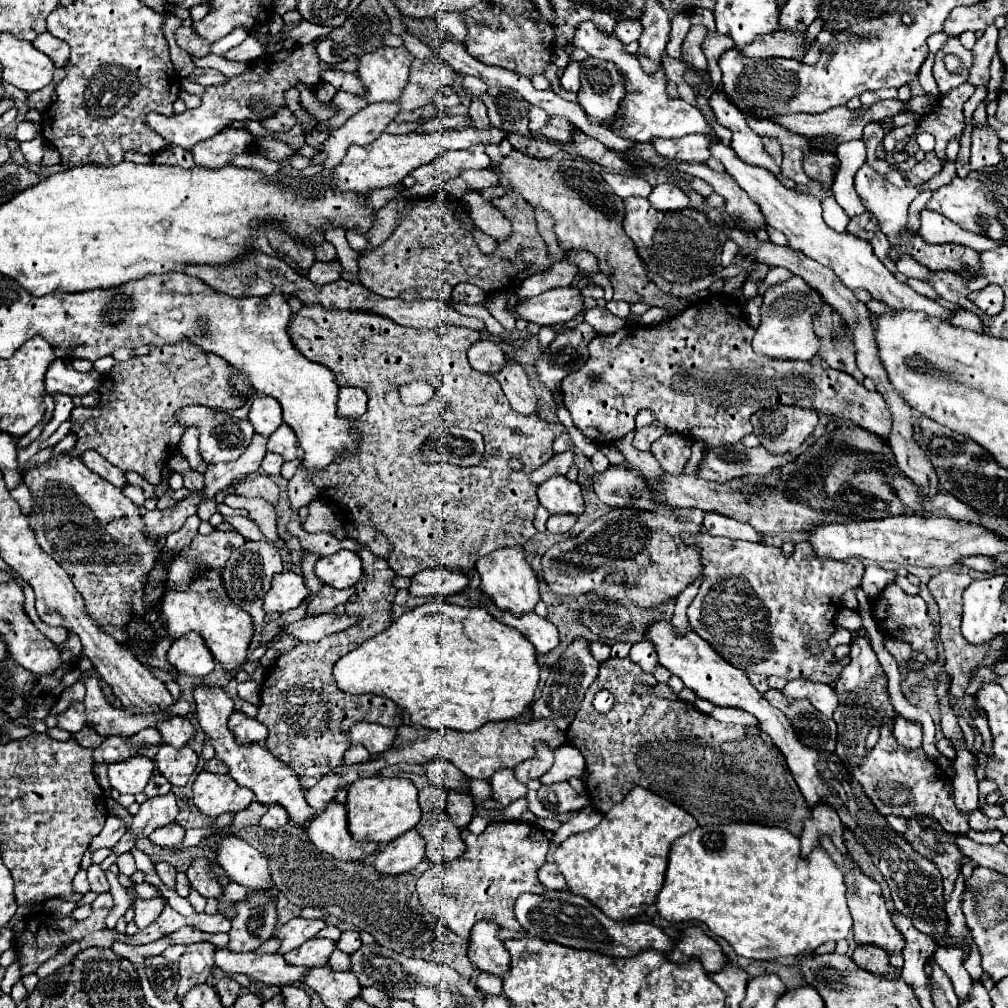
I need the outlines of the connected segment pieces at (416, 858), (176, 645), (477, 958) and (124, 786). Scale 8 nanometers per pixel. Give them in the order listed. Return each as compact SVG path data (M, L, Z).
M412 829L392 843L388 843L374 861L374 869L380 873L404 873L414 869L420 861L426 859L424 855L426 843L424 839Z
M190 631L172 643L168 661L178 673L194 677L204 677L214 669L214 657L196 631Z
M480 921L480 925L474 925L468 943L468 957L478 971L504 977L510 967L510 959L502 941L496 937L498 931L498 925L490 921Z
M130 757L108 767L108 779L118 793L142 793L154 773L154 763L148 757Z

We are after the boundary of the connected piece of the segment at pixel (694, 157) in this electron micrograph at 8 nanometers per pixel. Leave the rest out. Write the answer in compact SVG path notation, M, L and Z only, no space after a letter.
M686 135L680 139L654 139L652 145L662 157L672 161L708 161L712 135Z

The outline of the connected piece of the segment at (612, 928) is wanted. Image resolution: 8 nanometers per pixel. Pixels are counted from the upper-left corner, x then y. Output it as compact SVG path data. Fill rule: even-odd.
M546 891L542 895L524 893L514 903L514 915L524 931L532 937L540 937L546 941L554 941L574 949L596 951L610 957L634 957L646 949L656 949L662 953L670 953L674 949L674 941L658 927L650 923L630 923L630 921L612 921L598 907L594 907L588 899L574 895L570 891Z

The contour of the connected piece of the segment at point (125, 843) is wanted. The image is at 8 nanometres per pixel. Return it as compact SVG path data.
M168 793L164 797L146 799L140 805L140 811L134 815L134 823L132 823L130 831L124 833L124 837L112 849L114 855L119 856L122 853L128 853L134 847L134 839L148 837L154 829L172 823L176 813L178 813L178 805L176 805L176 799L172 793Z

